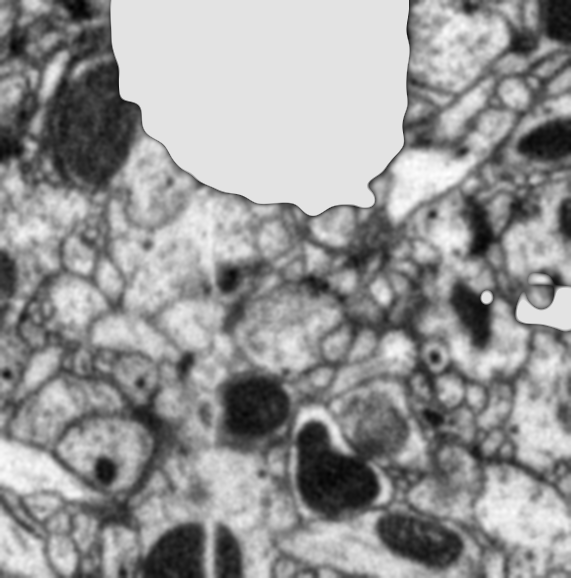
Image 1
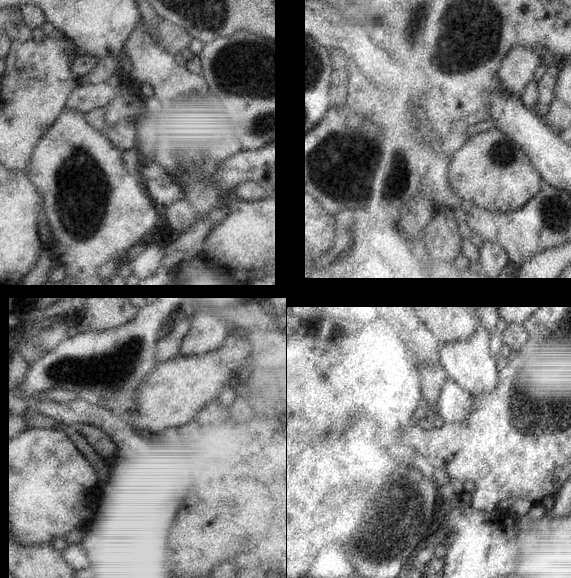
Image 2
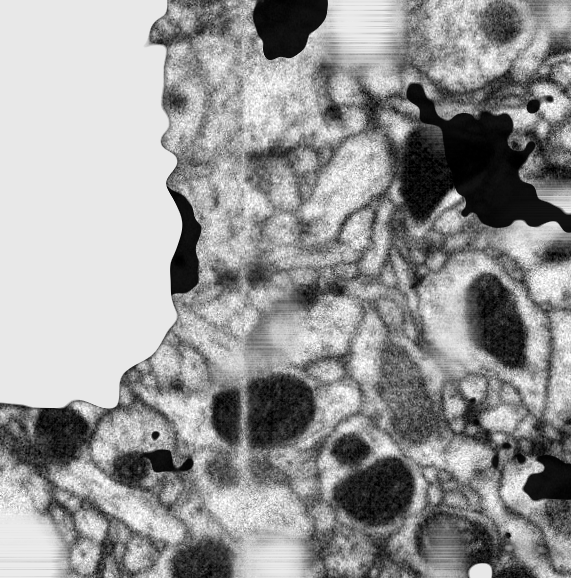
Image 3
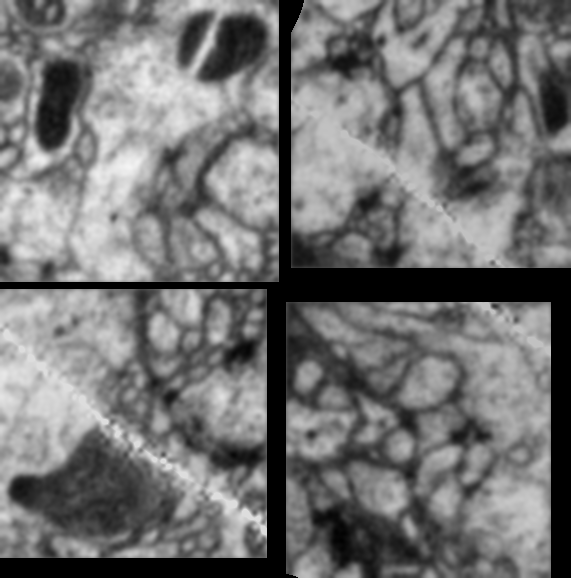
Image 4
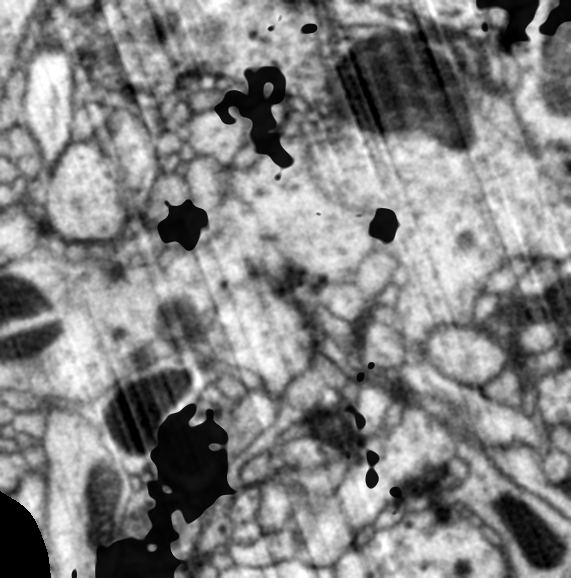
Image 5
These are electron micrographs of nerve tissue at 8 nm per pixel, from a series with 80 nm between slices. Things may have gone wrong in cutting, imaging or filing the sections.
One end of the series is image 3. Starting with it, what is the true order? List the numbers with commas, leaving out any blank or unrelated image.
3, 2, 1, 5, 4

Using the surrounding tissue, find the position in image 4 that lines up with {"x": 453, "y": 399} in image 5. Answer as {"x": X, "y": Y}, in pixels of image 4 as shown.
{"x": 419, "y": 338}

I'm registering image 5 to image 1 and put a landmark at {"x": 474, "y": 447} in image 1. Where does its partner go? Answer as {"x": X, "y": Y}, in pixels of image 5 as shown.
{"x": 205, "y": 543}

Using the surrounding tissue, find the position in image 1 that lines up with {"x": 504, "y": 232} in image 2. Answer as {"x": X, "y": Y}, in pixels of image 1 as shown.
{"x": 79, "y": 395}

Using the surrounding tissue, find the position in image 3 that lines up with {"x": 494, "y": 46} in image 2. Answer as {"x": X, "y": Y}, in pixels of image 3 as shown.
{"x": 175, "y": 567}

